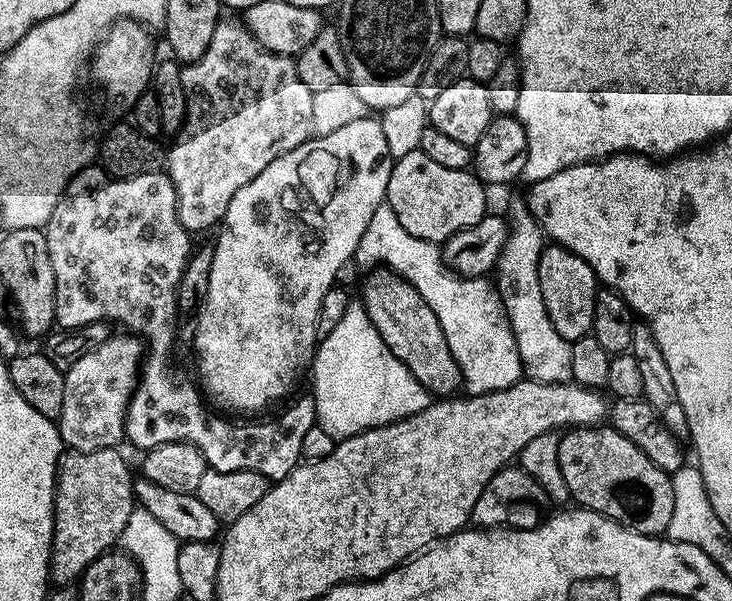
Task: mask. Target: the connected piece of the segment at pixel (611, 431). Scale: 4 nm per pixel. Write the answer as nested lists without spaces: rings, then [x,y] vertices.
[[[597,426],[594,428],[574,428],[565,431],[560,436],[558,446],[558,465],[562,470],[566,486],[569,487],[571,499],[581,508],[589,508],[595,512],[601,512],[624,524],[627,528],[634,529],[647,536],[660,536],[667,533],[670,526],[670,518],[674,514],[674,490],[672,478],[669,473],[662,471],[630,438],[622,438],[618,430],[611,426]]]

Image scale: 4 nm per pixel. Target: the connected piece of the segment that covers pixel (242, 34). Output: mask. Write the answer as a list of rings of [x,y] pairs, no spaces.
[[[221,19],[220,25],[214,30],[214,38],[210,38],[210,46],[206,49],[206,54],[202,54],[202,58],[198,58],[198,62],[183,65],[180,73],[182,74],[182,90],[186,90],[186,106],[188,109],[186,110],[184,124],[171,141],[171,144],[173,143],[172,148],[170,144],[167,149],[166,171],[168,177],[172,179],[172,185],[178,197],[178,214],[182,226],[189,234],[197,234],[196,232],[204,232],[207,228],[214,227],[213,229],[215,229],[224,219],[226,210],[230,206],[230,198],[234,198],[234,194],[238,194],[238,190],[242,190],[242,186],[246,186],[246,182],[258,178],[258,174],[262,174],[262,170],[266,170],[266,166],[270,166],[270,162],[274,162],[274,158],[302,146],[310,139],[313,135],[311,126],[313,121],[313,103],[311,101],[313,92],[308,89],[306,82],[302,82],[302,78],[298,78],[296,62],[293,57],[266,50],[239,19]]]

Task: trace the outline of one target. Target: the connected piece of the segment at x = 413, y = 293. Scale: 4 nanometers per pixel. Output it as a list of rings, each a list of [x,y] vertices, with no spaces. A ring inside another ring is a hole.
[[[383,266],[377,267],[364,280],[362,303],[374,330],[386,342],[390,354],[414,374],[416,381],[433,397],[452,398],[461,391],[460,367],[442,334],[438,314],[430,310],[426,298],[403,276]]]

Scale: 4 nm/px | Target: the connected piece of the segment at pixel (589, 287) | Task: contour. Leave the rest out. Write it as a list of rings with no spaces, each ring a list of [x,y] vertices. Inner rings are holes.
[[[552,242],[540,254],[538,282],[542,285],[542,302],[546,302],[546,314],[550,314],[554,330],[558,330],[558,334],[562,334],[562,338],[569,342],[589,335],[594,322],[594,306],[598,291],[594,269],[567,246]]]

